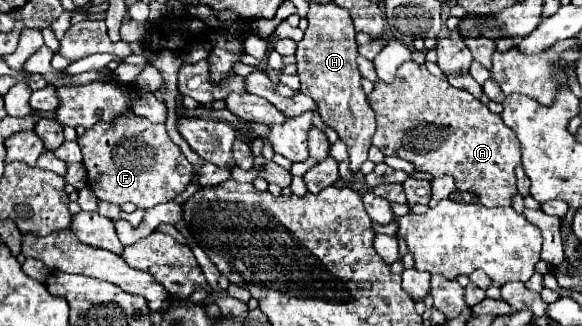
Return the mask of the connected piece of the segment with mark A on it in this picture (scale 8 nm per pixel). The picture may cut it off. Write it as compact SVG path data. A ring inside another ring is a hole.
M407 61L397 71L393 83L377 81L371 95L367 95L371 109L377 117L377 131L373 135L373 145L383 151L383 155L395 155L407 159L415 165L417 171L429 175L451 175L459 191L469 191L479 197L479 203L485 207L509 207L517 195L517 177L515 167L521 163L519 139L515 133L505 127L499 115L491 113L487 105L475 99L463 89L455 89L445 79L435 77L427 71L425 65Z

